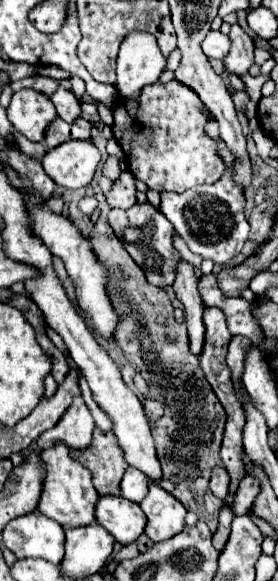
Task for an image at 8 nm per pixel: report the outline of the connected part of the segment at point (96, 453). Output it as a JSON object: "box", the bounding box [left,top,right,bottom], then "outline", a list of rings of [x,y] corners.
{"box":[72,428,128,496],"outline":[[[96,428],[92,446],[82,452],[74,452],[72,458],[92,472],[92,482],[100,496],[120,496],[120,480],[128,462],[124,460],[122,448],[116,444],[116,436],[112,432]]]}

